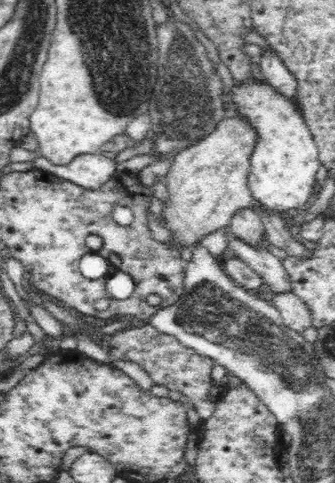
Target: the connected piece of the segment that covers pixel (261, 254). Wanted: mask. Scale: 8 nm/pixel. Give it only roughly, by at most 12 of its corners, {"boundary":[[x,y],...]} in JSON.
{"boundary":[[233,237],[230,253],[258,272],[274,294],[292,291],[283,261],[266,247]]}

